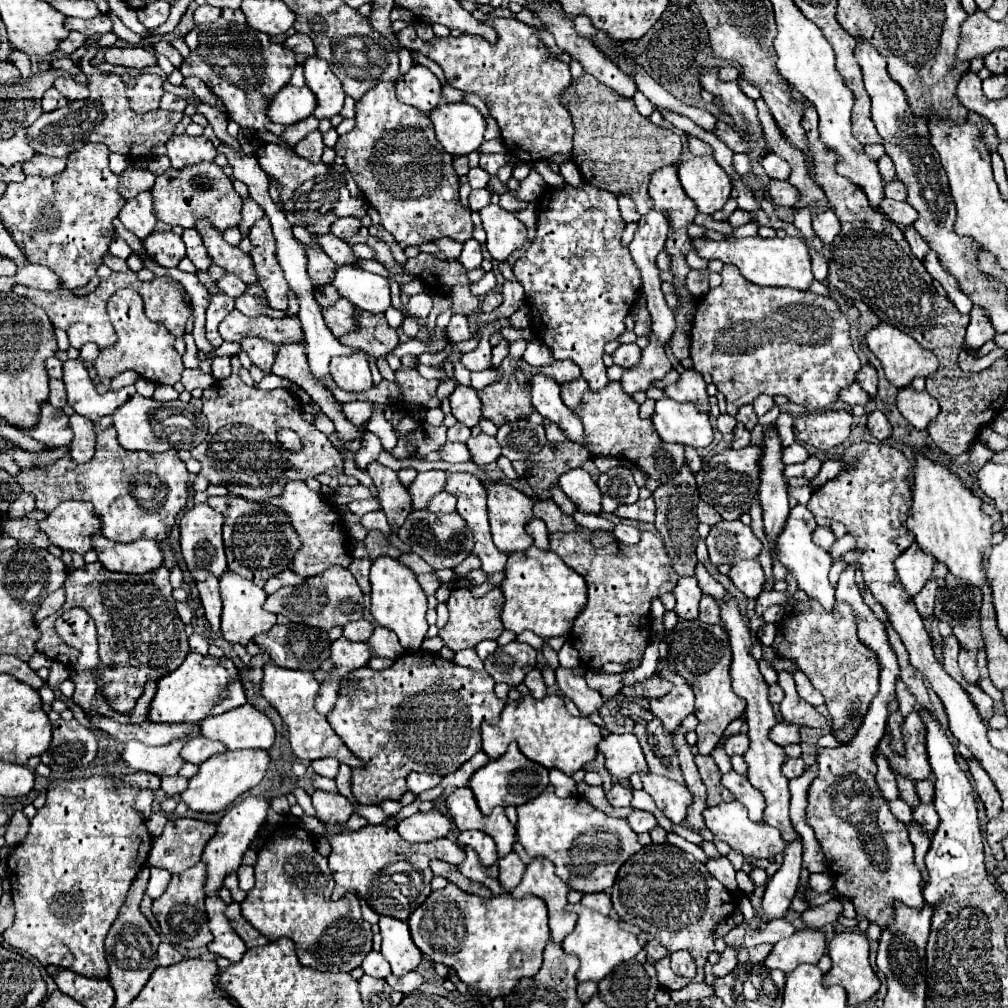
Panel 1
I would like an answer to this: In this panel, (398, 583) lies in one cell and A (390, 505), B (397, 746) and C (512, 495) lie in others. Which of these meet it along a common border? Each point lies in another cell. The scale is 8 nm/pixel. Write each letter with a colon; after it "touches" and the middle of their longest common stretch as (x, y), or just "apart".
A: apart
B: touches (412, 651)
C: apart

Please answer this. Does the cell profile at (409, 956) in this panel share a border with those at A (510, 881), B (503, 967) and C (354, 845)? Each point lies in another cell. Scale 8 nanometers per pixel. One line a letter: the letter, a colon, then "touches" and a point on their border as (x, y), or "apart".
A: apart
B: touches (412, 939)
C: touches (393, 917)

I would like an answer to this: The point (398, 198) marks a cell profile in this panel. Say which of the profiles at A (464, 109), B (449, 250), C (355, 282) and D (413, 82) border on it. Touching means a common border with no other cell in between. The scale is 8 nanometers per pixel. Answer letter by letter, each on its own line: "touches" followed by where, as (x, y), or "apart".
A: touches (437, 138)
B: touches (448, 238)
C: apart
D: touches (408, 103)

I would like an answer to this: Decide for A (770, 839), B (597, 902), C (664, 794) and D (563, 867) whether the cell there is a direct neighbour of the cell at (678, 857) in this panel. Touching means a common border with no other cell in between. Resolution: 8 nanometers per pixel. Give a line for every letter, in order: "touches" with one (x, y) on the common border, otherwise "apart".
A: apart
B: touches (611, 902)
C: apart
D: touches (621, 866)

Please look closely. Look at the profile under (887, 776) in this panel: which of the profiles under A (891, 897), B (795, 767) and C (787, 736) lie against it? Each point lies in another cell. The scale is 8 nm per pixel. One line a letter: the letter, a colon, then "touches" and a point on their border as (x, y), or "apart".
A: touches (875, 777)
B: apart
C: apart

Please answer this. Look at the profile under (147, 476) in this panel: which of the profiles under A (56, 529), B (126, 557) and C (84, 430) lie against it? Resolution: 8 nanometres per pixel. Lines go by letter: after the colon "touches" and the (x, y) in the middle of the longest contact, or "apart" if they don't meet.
A: touches (81, 500)
B: touches (128, 541)
C: touches (86, 461)

